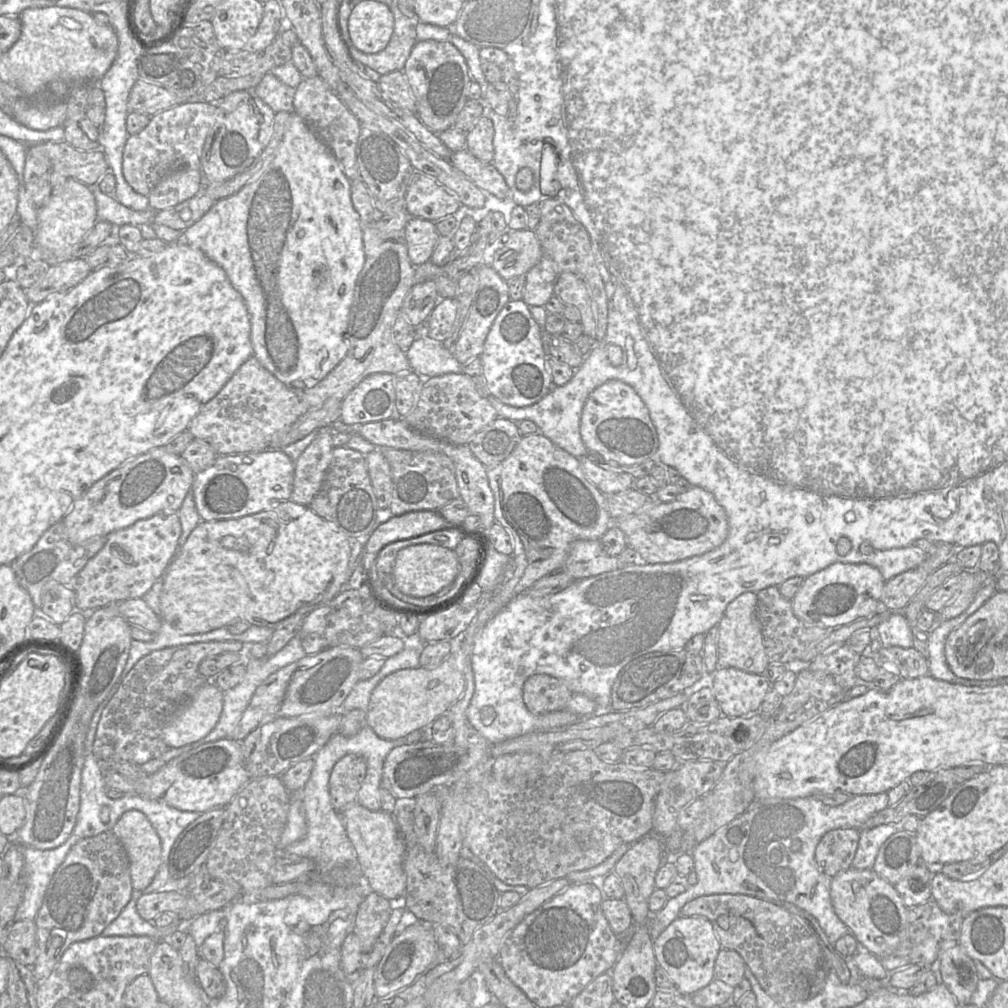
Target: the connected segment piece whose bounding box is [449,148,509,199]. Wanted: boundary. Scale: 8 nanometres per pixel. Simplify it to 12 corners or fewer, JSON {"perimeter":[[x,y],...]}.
{"perimeter":[[465,148],[449,160],[485,194],[509,195],[504,177],[492,163]]}

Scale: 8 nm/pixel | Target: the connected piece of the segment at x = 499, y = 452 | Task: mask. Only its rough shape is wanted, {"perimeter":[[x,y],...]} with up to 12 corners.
{"perimeter":[[497,417],[467,445],[487,469],[521,440],[518,423]]}

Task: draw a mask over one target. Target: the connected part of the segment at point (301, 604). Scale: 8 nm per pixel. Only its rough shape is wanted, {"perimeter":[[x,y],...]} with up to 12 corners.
{"perimeter":[[291,499],[201,521],[164,574],[189,635],[302,621],[349,537]]}

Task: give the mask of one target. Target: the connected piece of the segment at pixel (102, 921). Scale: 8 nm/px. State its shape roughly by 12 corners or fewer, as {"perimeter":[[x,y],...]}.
{"perimeter":[[112,831],[76,843],[34,919],[36,983],[128,904]]}

